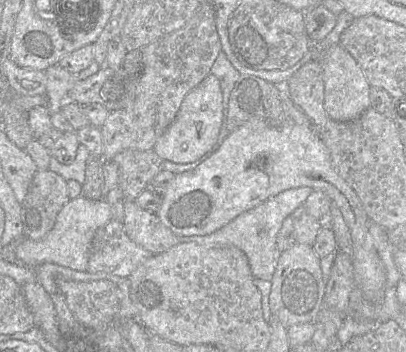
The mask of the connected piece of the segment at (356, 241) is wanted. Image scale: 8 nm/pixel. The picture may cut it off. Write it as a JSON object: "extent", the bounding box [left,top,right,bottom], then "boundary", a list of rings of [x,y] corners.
{"extent":[156,121,386,305],"boundary":[[[249,121],[243,126],[236,129],[235,131],[230,132],[226,136],[226,138],[223,140],[218,150],[214,152],[209,158],[207,158],[205,161],[199,164],[195,169],[176,174],[174,176],[173,180],[169,183],[165,193],[162,196],[161,206],[156,214],[158,218],[160,219],[160,221],[178,237],[208,235],[217,231],[221,227],[225,226],[241,213],[255,208],[256,206],[280,194],[283,191],[293,189],[293,188],[299,188],[299,187],[309,187],[309,188],[312,188],[313,190],[321,190],[325,192],[332,200],[333,206],[337,207],[341,211],[343,218],[345,220],[345,223],[349,229],[352,246],[353,246],[353,265],[352,265],[353,266],[353,290],[358,291],[359,295],[361,295],[364,300],[367,300],[370,302],[377,302],[377,303],[373,303],[376,305],[380,304],[381,303],[380,301],[382,301],[382,299],[384,298],[384,292],[386,289],[386,273],[385,273],[385,269],[382,264],[382,261],[374,246],[373,239],[369,234],[370,219],[356,192],[345,180],[343,180],[337,174],[336,170],[334,169],[332,165],[330,152],[328,148],[325,146],[319,134],[310,123],[284,124],[283,126],[277,128],[277,127],[268,126],[264,121]]]}

